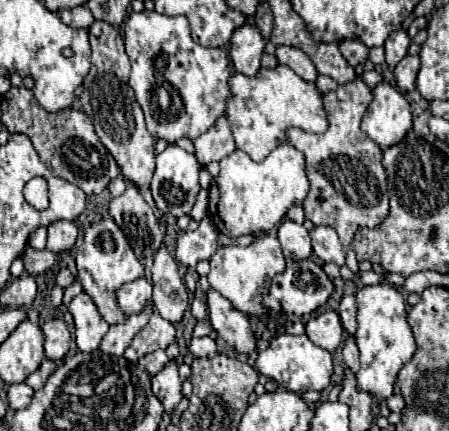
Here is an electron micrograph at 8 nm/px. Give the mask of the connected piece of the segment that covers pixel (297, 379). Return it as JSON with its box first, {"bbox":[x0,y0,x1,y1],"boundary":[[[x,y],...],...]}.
{"bbox":[257,334,333,394],"boundary":[[[281,334],[275,336],[269,346],[259,352],[257,356],[257,370],[263,376],[275,378],[279,384],[283,384],[287,390],[295,392],[295,394],[303,394],[307,390],[325,390],[331,382],[331,374],[333,374],[333,358],[331,352],[315,346],[307,334],[301,336],[289,336],[289,334]]]}

